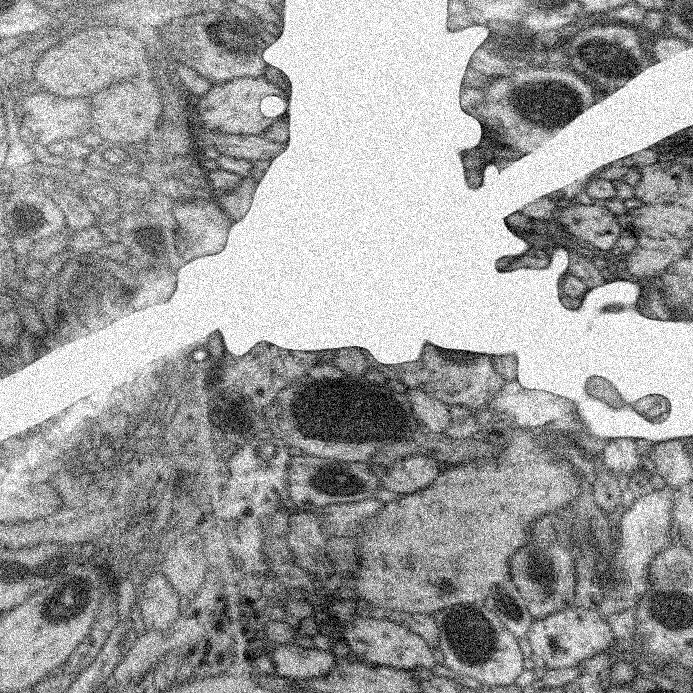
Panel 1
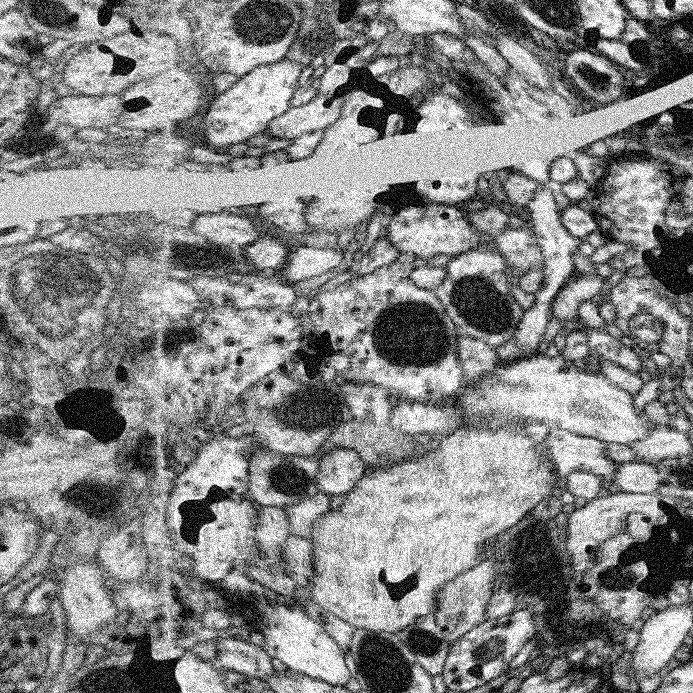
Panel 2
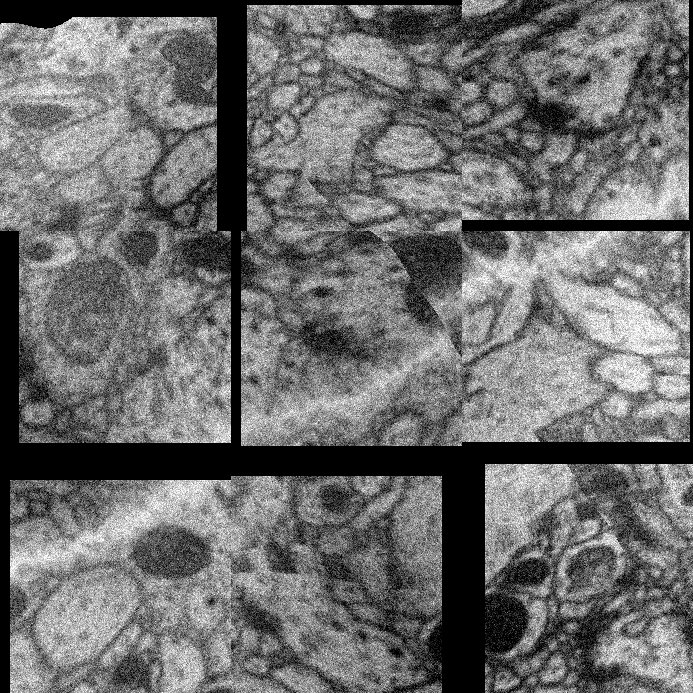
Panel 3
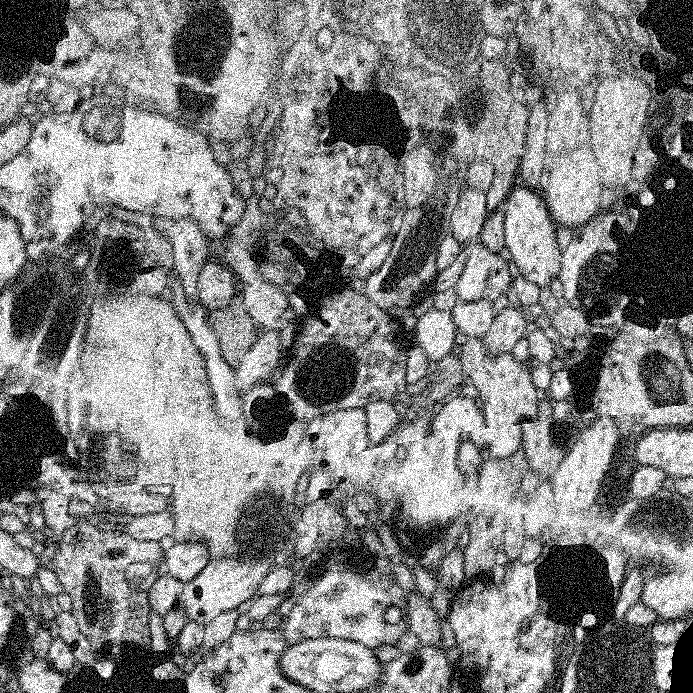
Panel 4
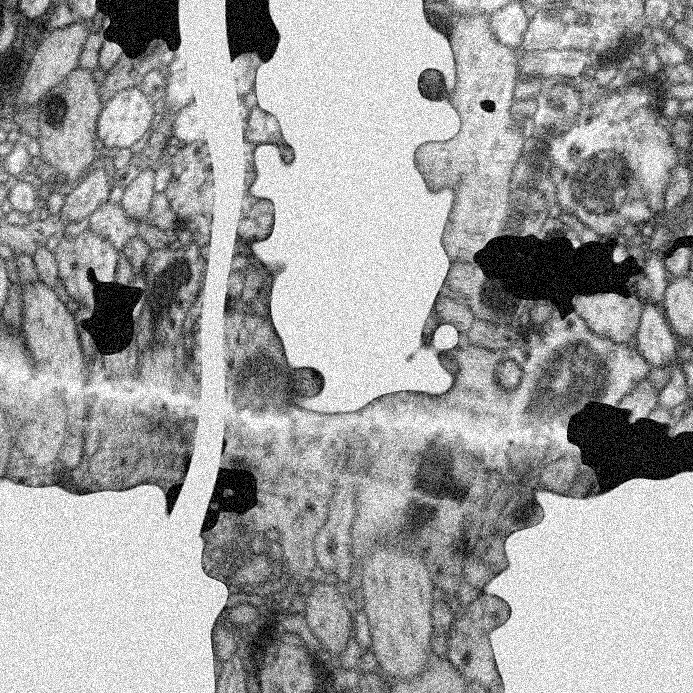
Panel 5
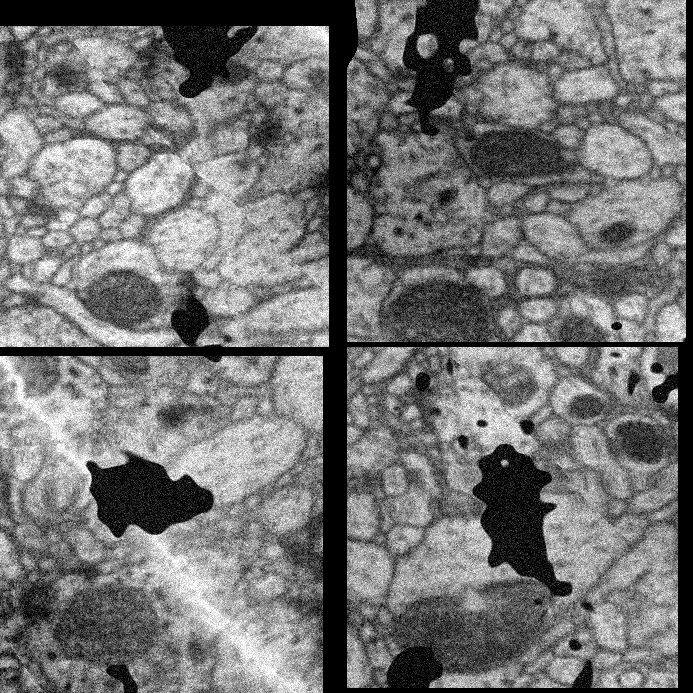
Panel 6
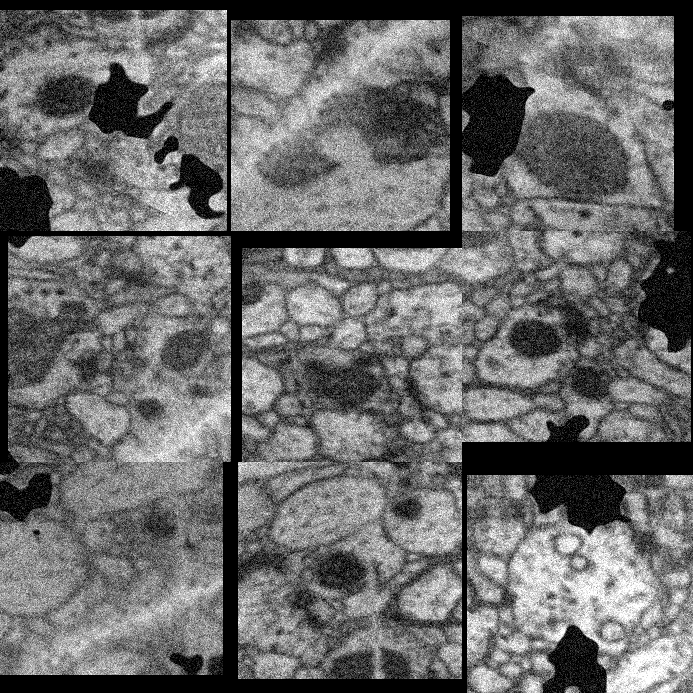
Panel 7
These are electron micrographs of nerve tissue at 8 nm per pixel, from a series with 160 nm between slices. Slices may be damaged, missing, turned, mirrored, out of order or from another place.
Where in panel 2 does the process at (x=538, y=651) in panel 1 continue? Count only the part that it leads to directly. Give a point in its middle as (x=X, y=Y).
(x=486, y=653)

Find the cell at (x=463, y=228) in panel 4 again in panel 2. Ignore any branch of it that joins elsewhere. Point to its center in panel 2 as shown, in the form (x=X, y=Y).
(x=223, y=229)

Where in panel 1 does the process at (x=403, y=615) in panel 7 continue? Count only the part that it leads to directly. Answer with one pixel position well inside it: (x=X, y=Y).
(x=249, y=106)

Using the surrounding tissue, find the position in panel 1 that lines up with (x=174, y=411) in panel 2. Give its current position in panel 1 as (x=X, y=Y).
(x=219, y=435)

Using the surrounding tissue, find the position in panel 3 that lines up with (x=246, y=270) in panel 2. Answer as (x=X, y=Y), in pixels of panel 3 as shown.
(x=212, y=256)

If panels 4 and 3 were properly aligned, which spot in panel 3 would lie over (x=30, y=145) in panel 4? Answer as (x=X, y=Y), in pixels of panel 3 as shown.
(x=322, y=676)

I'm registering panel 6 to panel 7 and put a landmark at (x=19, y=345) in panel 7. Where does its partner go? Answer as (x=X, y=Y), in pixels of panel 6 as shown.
(x=86, y=630)

